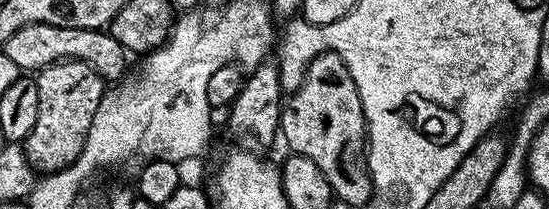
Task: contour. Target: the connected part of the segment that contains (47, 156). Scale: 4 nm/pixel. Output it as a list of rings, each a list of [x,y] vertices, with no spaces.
[[[57,61],[46,65],[38,70],[34,80],[37,83],[37,123],[33,123],[33,131],[29,131],[25,152],[29,163],[40,174],[57,173],[81,155],[93,115],[97,115],[97,107],[105,96],[105,82],[103,76],[84,61]]]

